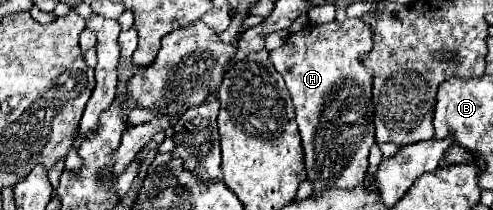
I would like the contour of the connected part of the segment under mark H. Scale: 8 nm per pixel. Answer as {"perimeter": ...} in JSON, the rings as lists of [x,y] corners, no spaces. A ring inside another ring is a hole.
{"perimeter":[[[345,19],[343,23],[331,21],[323,25],[307,25],[301,31],[289,35],[285,45],[269,53],[273,67],[285,79],[295,105],[295,121],[299,125],[307,179],[315,183],[313,191],[327,187],[355,187],[363,181],[369,169],[369,149],[375,143],[373,129],[373,73],[361,63],[361,57],[373,49],[371,27],[363,19]]]}

